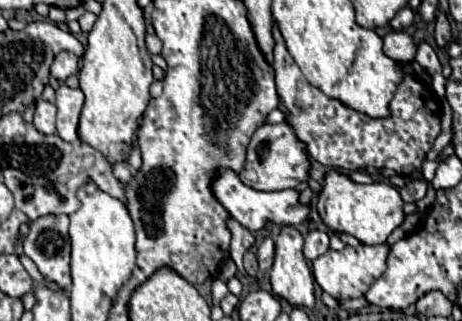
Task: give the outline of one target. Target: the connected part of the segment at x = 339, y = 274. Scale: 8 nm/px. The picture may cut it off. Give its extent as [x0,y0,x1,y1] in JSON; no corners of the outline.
[312,246,388,300]

